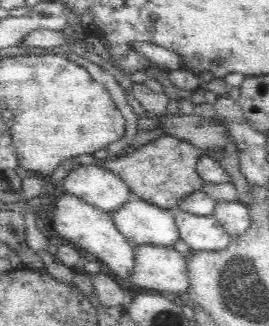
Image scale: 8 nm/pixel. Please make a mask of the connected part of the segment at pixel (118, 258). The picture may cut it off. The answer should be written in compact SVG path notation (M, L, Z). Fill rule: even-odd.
M59 191L54 208L55 230L74 247L80 248L86 258L93 258L106 268L106 272L116 280L127 282L134 266L136 253L134 246L117 229L109 213L78 199L72 194Z

